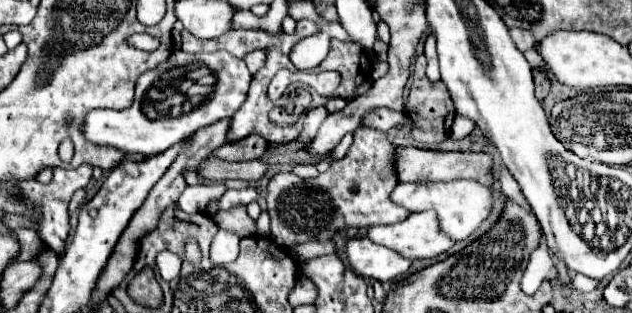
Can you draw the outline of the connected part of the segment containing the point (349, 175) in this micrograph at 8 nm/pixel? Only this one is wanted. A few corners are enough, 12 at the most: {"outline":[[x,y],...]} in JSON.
{"outline":[[361,125],[317,177],[267,183],[279,247],[399,223],[393,145]]}

